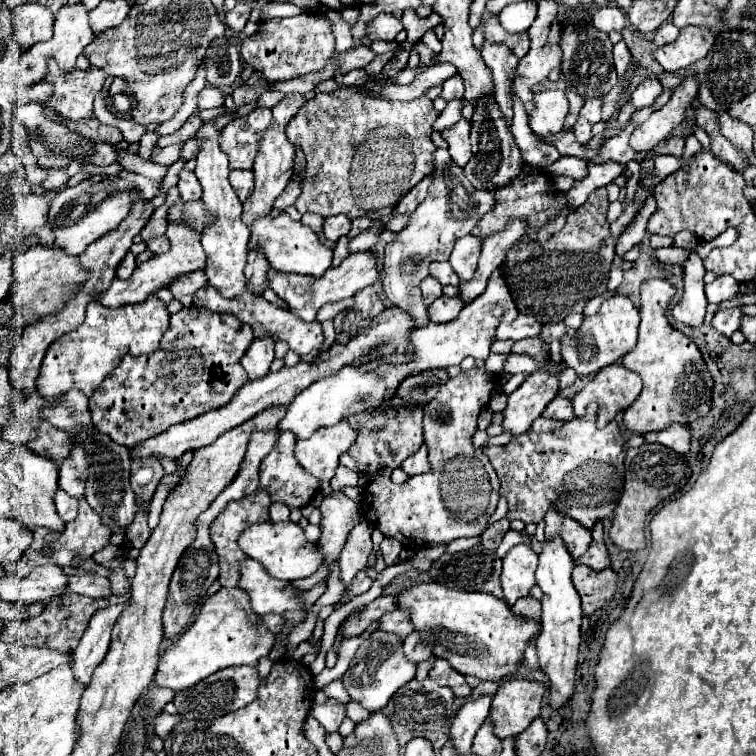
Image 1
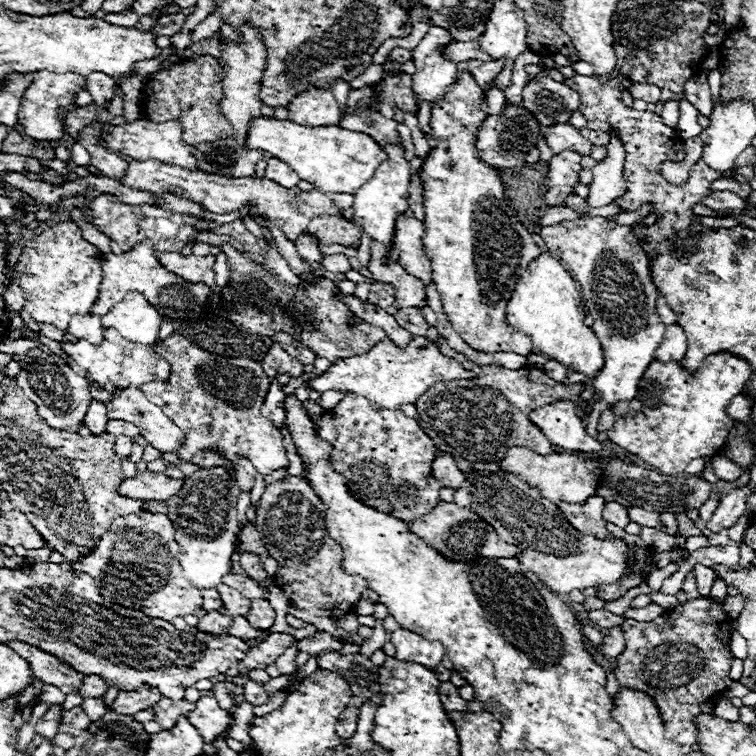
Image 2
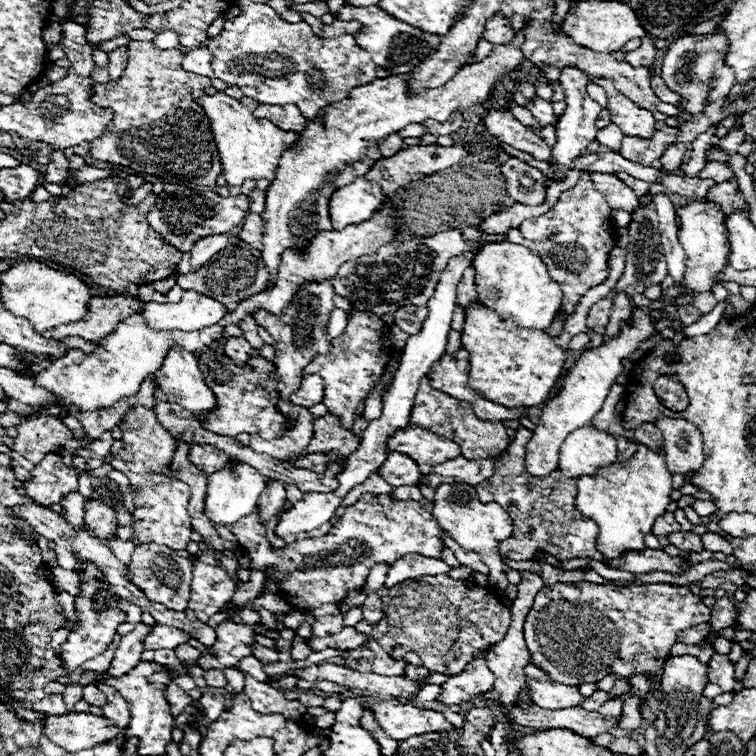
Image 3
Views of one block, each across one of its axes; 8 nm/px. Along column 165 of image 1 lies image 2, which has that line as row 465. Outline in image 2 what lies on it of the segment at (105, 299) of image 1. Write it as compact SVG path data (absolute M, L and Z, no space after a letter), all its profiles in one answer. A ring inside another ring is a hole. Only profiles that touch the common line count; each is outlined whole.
M170 334L152 348L170 362L170 378L166 382L144 384L140 390L186 432L186 442L178 452L182 460L192 460L198 450L214 446L232 462L236 460L236 454L250 458L260 474L270 474L272 470L288 466L280 430L260 414L270 378L256 360L210 354L180 334Z

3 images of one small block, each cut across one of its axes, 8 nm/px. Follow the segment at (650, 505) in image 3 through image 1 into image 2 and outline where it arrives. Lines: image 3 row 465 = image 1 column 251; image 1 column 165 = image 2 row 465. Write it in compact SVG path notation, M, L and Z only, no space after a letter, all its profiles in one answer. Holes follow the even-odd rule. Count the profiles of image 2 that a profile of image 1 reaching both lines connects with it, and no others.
M728 352L710 354L694 374L688 374L680 362L660 364L654 360L640 378L636 400L620 400L620 404L614 404L612 412L616 414L616 422L606 434L628 454L638 456L664 474L676 476L684 472L690 460L714 456L724 448L734 426L726 414L726 406L734 396L744 392L752 372L752 366L744 358Z

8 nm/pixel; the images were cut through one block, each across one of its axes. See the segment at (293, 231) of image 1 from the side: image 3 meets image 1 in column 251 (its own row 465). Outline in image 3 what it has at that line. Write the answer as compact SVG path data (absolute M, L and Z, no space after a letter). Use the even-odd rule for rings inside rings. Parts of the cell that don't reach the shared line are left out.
M236 464L234 470L224 466L224 470L218 470L208 476L208 488L206 488L206 500L204 500L204 514L208 516L212 526L230 526L238 522L242 516L248 516L256 510L256 500L264 492L266 480L264 476L254 470L248 464Z

